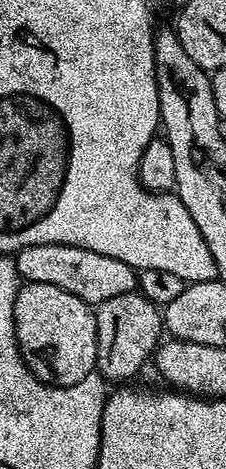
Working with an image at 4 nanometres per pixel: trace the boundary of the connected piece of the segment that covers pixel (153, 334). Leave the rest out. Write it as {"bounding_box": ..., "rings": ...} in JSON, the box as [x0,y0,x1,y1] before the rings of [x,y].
{"bounding_box":[96,292,164,384],"rings":[[[141,292],[112,296],[112,300],[97,303],[96,316],[96,356],[97,373],[110,384],[122,384],[133,374],[142,370],[142,365],[151,361],[164,338],[164,314],[156,304],[152,304]]]}

